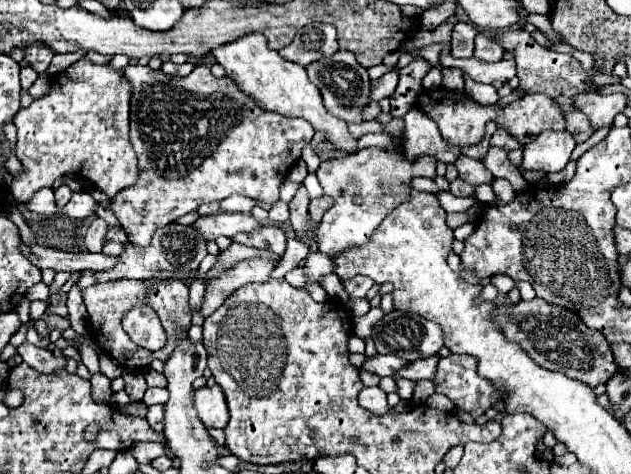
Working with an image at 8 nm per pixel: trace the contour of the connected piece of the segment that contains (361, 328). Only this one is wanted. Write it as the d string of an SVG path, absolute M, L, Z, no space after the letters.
M375 307L371 308L366 315L353 318L354 334L362 339L371 338L372 326L379 322L383 316L381 308Z

